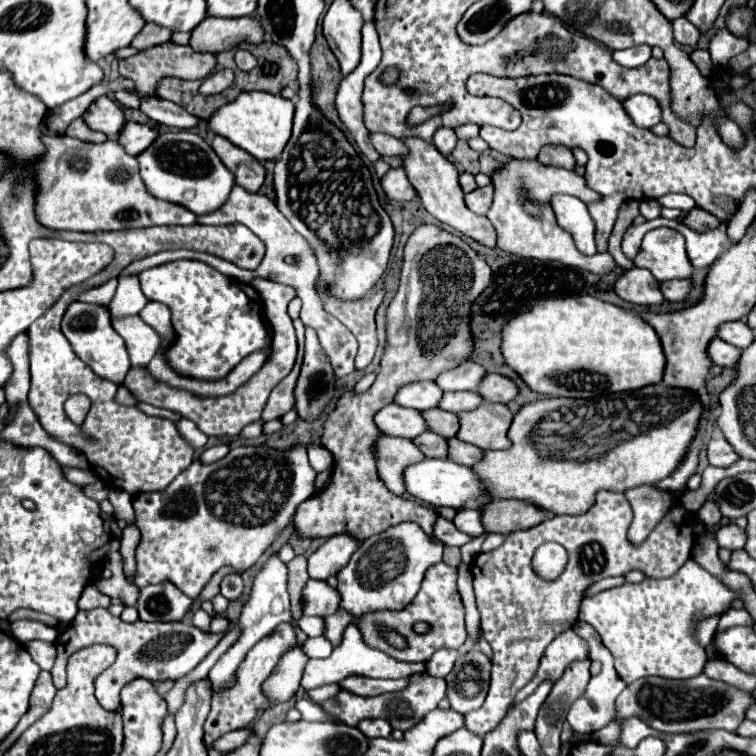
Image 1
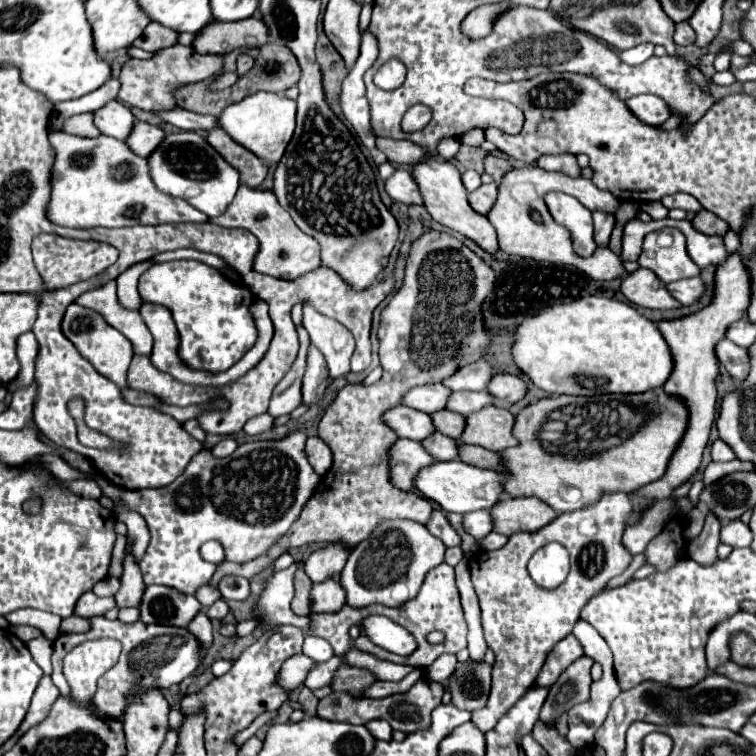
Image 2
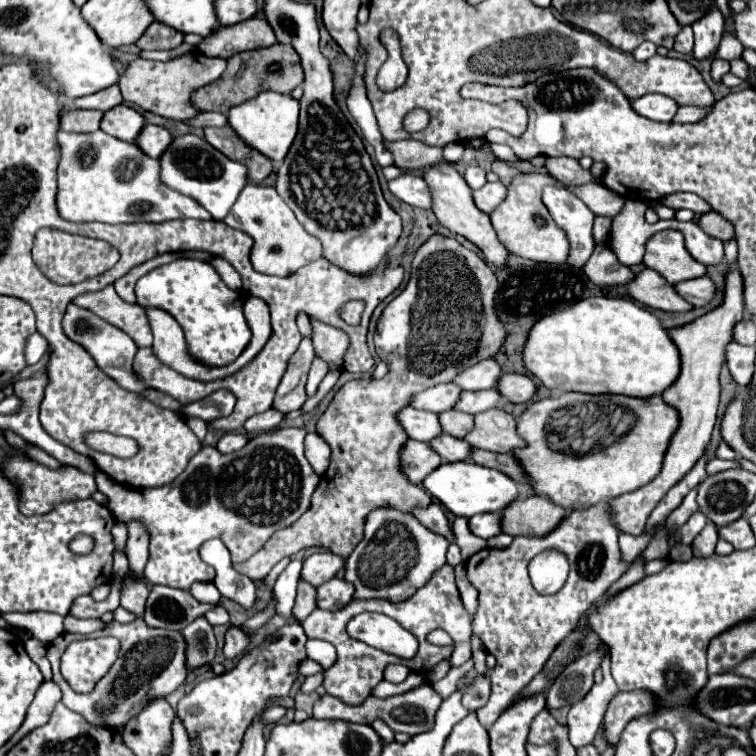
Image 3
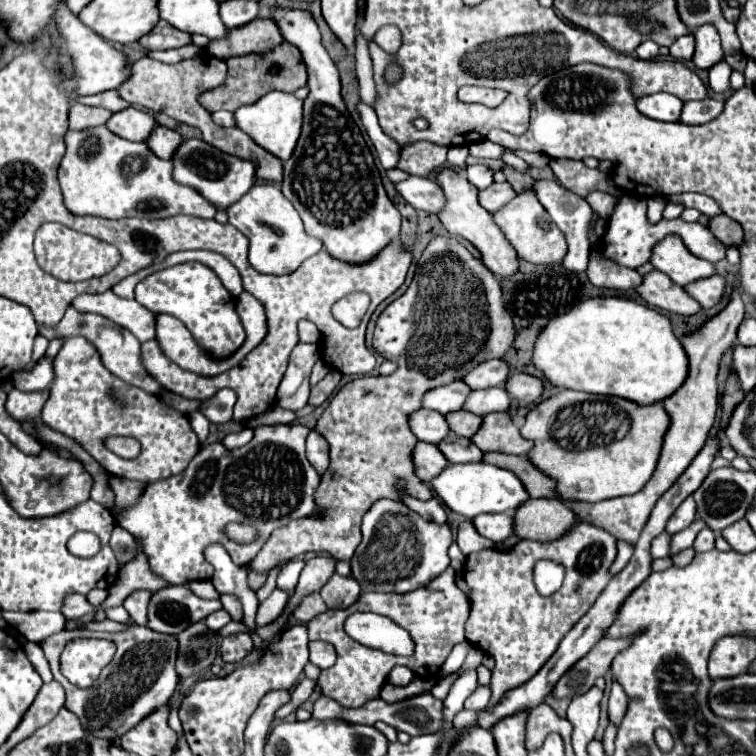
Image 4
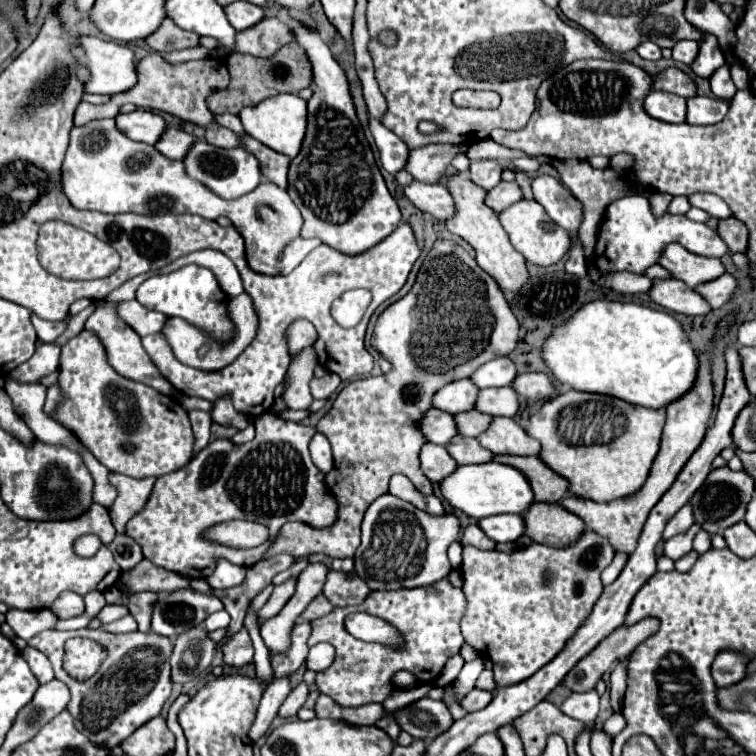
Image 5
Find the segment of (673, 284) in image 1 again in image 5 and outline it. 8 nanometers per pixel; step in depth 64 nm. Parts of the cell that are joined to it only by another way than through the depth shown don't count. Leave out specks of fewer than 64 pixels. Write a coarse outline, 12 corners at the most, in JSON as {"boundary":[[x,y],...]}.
{"boundary":[[730,274],[696,286],[712,308],[730,300],[736,280]]}

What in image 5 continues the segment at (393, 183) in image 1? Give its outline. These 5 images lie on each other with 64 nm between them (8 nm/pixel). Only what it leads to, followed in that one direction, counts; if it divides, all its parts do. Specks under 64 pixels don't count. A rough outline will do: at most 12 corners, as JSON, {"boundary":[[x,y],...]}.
{"boundary":[[412,180],[404,196],[438,220],[454,214],[454,200],[444,184]]}

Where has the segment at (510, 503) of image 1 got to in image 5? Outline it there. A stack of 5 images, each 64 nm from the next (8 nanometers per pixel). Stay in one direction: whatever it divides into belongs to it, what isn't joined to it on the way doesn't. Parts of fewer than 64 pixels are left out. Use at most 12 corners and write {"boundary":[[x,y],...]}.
{"boundary":[[532,502],[524,536],[546,546],[568,546],[586,528],[556,502]]}

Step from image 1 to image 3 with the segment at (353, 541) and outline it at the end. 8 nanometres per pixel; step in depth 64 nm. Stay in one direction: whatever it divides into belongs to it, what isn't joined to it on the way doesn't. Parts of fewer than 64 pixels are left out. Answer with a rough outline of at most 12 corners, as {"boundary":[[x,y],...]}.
{"boundary":[[316,552],[304,560],[302,578],[320,586],[336,576],[344,558]]}

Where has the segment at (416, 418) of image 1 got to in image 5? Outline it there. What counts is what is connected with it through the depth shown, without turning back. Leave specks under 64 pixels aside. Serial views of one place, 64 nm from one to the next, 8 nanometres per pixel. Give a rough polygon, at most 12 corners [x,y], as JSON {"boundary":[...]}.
{"boundary":[[428,410],[420,430],[432,444],[448,444],[456,436],[452,414]]}

